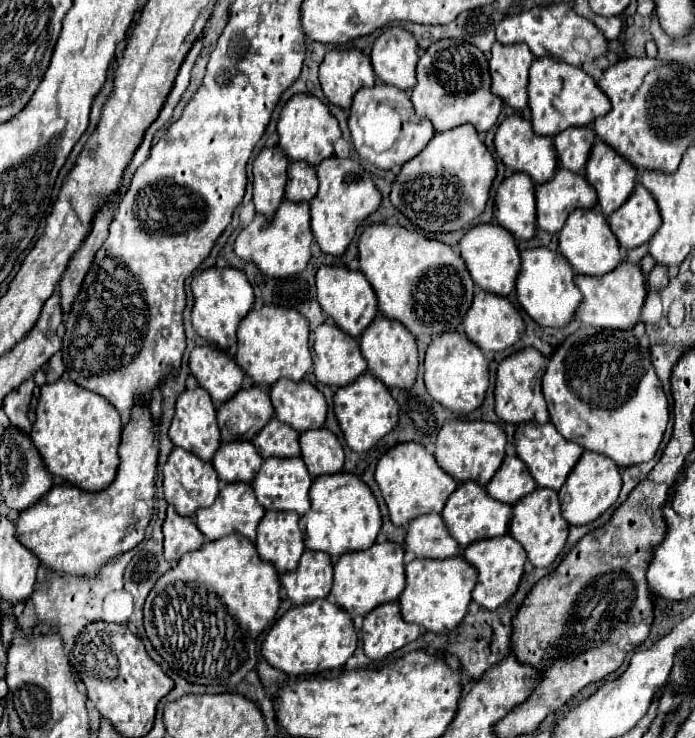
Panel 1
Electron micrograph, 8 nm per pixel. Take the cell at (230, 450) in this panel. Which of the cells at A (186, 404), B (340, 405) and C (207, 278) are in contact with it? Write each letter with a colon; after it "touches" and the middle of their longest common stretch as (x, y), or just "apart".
A: touches (215, 452)
B: apart
C: apart

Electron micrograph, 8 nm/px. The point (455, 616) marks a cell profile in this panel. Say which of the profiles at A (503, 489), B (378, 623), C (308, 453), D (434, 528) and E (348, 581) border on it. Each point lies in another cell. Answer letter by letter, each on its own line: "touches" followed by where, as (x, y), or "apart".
A: apart
B: touches (406, 619)
C: apart
D: touches (438, 558)
E: touches (405, 583)

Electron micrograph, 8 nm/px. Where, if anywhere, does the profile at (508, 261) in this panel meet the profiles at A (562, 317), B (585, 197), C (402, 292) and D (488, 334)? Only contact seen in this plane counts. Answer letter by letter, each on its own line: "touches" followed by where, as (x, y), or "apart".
A: touches (518, 271)
B: apart
C: touches (466, 268)
D: touches (492, 292)

